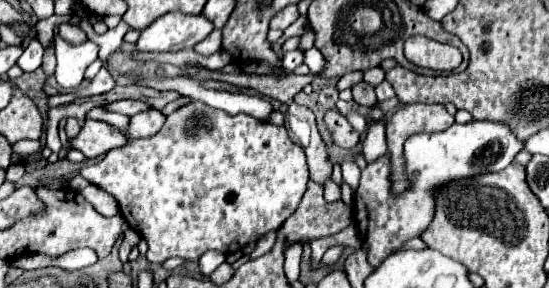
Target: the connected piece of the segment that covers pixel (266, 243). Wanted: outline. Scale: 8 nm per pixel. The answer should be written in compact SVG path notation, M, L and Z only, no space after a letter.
M270 231L270 233L266 233L260 241L258 241L258 245L256 245L256 249L250 253L250 259L254 260L256 257L260 257L262 253L266 253L272 245L274 245L274 241L276 241L276 231Z

